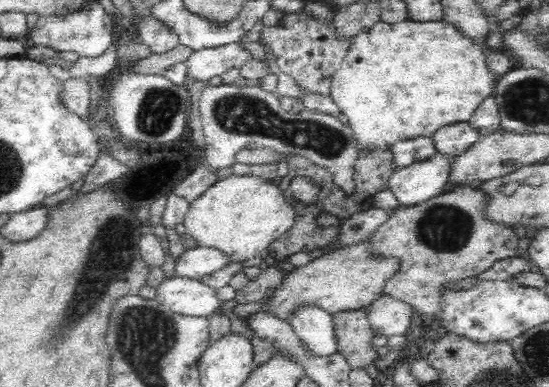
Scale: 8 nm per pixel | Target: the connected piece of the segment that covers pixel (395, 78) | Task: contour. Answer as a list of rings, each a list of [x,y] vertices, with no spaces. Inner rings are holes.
[[[376,21],[358,33],[346,51],[340,69],[330,83],[330,97],[338,111],[348,119],[348,127],[354,133],[360,151],[388,151],[392,143],[402,139],[432,137],[434,131],[446,125],[468,123],[472,111],[492,95],[496,79],[486,65],[486,53],[470,39],[464,39],[450,23],[444,21],[402,21],[384,23]]]

